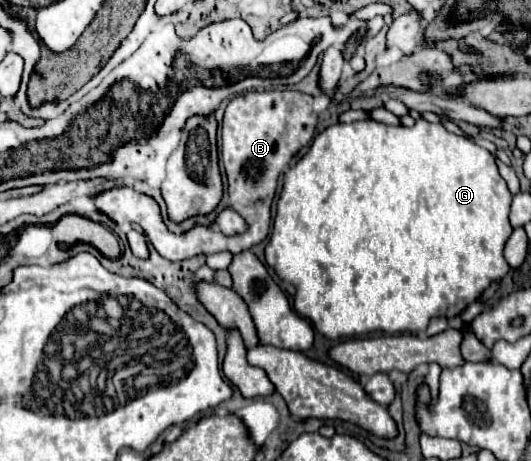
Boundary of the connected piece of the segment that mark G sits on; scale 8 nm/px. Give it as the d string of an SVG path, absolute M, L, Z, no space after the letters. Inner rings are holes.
M373 119L355 121L349 125L337 123L327 127L323 133L319 133L313 139L309 151L285 173L285 185L277 205L273 231L265 247L265 259L267 265L283 281L295 285L297 289L293 301L295 311L307 321L311 321L313 327L329 339L357 337L373 331L423 333L427 329L429 319L433 317L449 319L461 315L469 303L479 299L479 295L491 285L491 281L507 275L509 265L503 257L503 249L513 231L509 225L509 207L511 207L511 193L507 189L507 183L497 171L493 155L469 139L449 133L443 125L435 125L425 119L419 119L413 127L403 127L403 125L393 127L393 125L377 123Z

